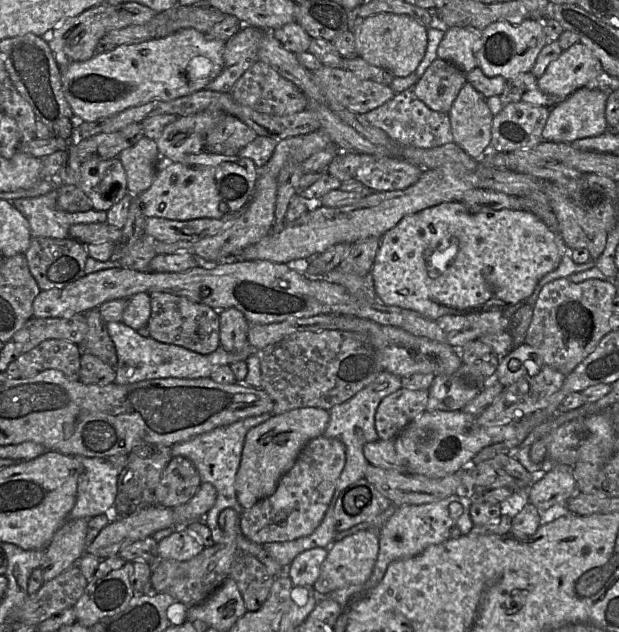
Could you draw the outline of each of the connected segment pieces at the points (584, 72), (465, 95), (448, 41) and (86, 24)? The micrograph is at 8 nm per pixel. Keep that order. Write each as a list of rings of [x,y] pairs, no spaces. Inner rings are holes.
[[[581,41],[564,50],[538,79],[539,88],[556,98],[568,98],[603,78],[600,60]]]
[[[469,82],[461,88],[449,112],[454,143],[475,160],[491,146],[492,114],[486,98]]]
[[[452,27],[446,30],[439,44],[437,56],[458,66],[464,73],[477,67],[476,48],[479,31],[466,27]]]
[[[104,2],[62,21],[46,36],[46,41],[62,72],[71,63],[86,61],[96,55],[99,40],[110,31],[127,26],[146,24],[156,15],[157,13],[154,10],[137,2],[126,2],[118,5],[110,5]]]

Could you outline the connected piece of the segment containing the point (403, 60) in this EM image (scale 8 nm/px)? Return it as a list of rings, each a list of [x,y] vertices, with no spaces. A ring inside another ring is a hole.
[[[380,13],[364,18],[353,29],[359,57],[398,78],[414,73],[423,60],[428,46],[427,31],[425,26],[413,18],[393,13]]]

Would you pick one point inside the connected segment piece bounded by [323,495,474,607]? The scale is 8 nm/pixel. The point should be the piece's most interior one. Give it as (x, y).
(411, 529)

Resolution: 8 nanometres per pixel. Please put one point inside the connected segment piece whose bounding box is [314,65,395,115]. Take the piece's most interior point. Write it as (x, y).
(358, 95)

